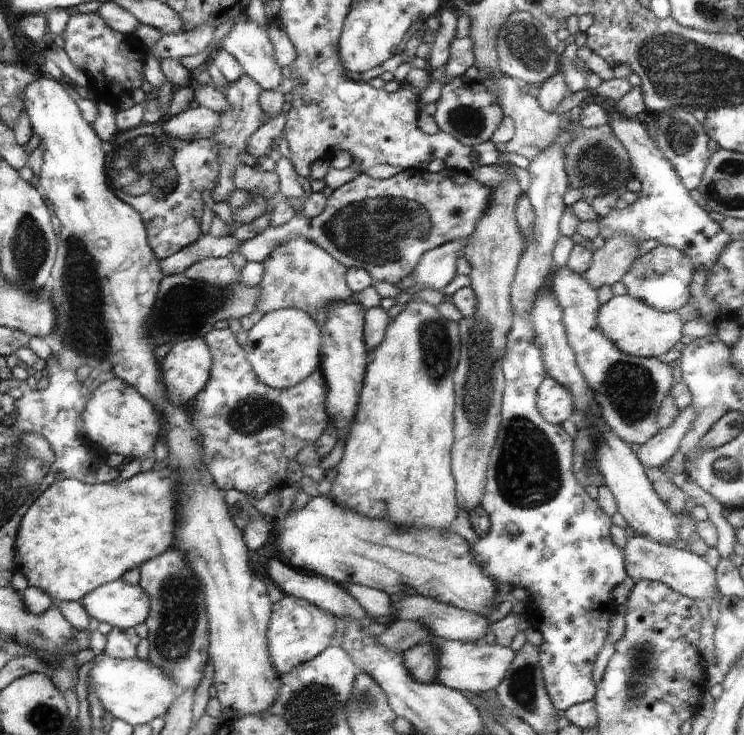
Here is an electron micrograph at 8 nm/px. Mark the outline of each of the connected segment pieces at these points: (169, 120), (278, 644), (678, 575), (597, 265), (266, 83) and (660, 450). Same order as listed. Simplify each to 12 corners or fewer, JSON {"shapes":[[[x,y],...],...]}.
{"shapes":[[[200,105],[162,122],[176,140],[210,139],[220,116]],[[284,594],[272,603],[268,654],[288,674],[330,647],[336,619]],[[639,535],[627,576],[662,582],[696,602],[721,595],[714,568],[689,549]],[[618,234],[594,250],[582,276],[595,289],[621,280],[638,242]],[[234,23],[220,47],[265,91],[285,77],[264,26]],[[679,410],[672,426],[638,448],[640,464],[663,469],[679,450],[696,410]]]}

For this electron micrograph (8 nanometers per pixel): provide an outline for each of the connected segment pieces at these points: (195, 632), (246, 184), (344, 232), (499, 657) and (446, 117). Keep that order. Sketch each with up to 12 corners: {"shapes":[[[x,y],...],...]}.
{"shapes":[[[176,548],[146,560],[148,659],[182,692],[209,662],[202,584]],[[245,164],[234,170],[234,184],[268,200],[279,192],[276,171]],[[362,173],[306,221],[236,248],[262,263],[308,236],[346,268],[398,284],[467,239],[492,189],[470,173]],[[431,637],[437,681],[494,691],[515,658],[509,646]],[[464,75],[443,83],[433,118],[468,146],[505,116],[497,96]]]}

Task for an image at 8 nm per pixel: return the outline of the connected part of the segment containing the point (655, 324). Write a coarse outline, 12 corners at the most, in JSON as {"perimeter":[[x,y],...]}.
{"perimeter":[[626,293],[600,305],[598,330],[624,354],[658,359],[678,344],[678,311]]}

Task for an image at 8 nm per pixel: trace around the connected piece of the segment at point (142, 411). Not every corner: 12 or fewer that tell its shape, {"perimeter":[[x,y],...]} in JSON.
{"perimeter":[[118,377],[84,407],[87,439],[134,459],[153,450],[160,415]]}

